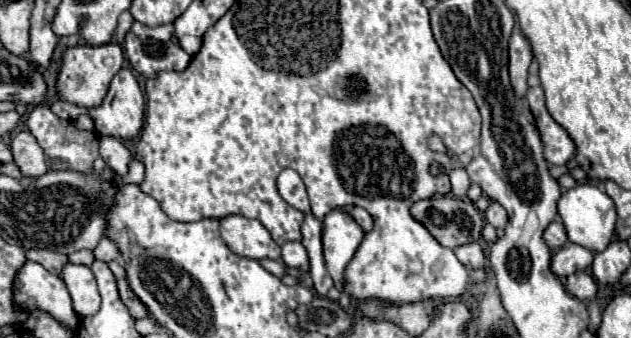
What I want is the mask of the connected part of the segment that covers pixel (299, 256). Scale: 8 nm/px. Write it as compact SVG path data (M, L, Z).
M287 242L281 246L283 250L283 262L291 268L301 268L301 270L309 270L309 258L307 258L307 250L301 242Z

